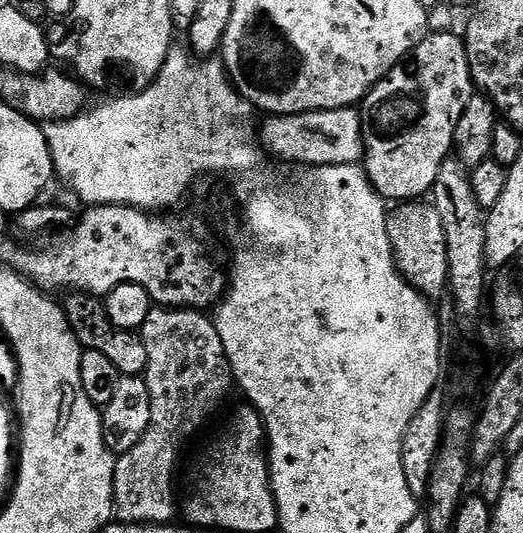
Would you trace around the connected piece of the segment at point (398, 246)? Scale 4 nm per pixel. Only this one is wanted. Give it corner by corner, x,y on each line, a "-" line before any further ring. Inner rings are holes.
425,201
396,204
388,212
386,229
395,267
402,273
403,279
428,300
436,301
442,293
444,296
447,289
448,253
445,249
445,231
435,207

